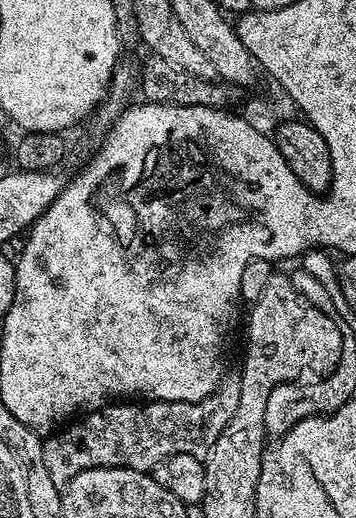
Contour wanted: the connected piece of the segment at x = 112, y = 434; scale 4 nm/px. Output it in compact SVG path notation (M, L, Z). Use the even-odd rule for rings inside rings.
M227 376L220 382L216 390L212 390L211 394L205 396L205 400L200 402L151 400L146 404L108 404L102 406L100 410L91 410L84 417L88 417L84 422L72 421L66 428L43 438L45 468L49 468L49 476L53 476L53 484L63 488L73 476L77 476L89 468L124 466L130 470L149 472L161 460L165 460L165 456L188 454L194 458L204 459L213 448L213 444L217 444L217 436L221 436L225 424L229 424L229 420L233 420L233 412L237 412L237 400L240 396L241 384L238 377Z

